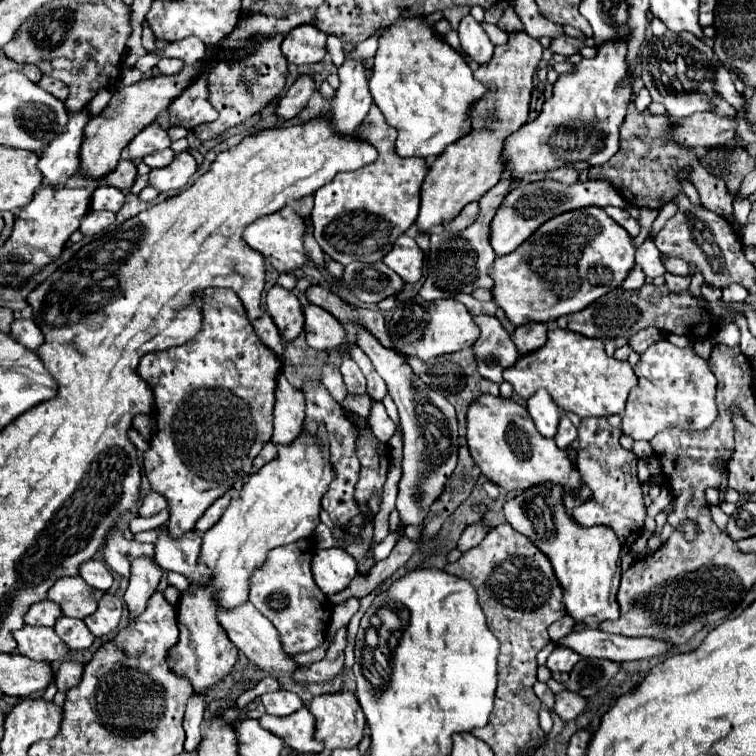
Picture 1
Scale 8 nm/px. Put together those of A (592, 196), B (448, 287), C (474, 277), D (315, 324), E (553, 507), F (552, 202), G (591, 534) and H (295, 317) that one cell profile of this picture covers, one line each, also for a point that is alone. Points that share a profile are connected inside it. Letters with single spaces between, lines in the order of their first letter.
A F
B C
D
E G
H

